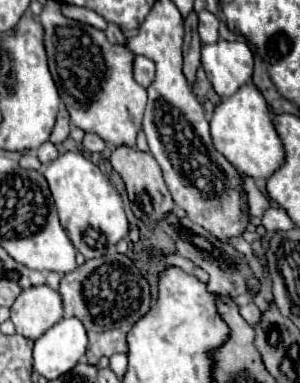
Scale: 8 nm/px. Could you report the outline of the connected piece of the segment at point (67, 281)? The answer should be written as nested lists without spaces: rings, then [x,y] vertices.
[[[109,252],[101,258],[87,260],[73,272],[67,272],[61,278],[59,292],[63,296],[65,316],[79,318],[87,330],[89,364],[97,364],[101,356],[127,352],[127,340],[125,340],[127,332],[141,316],[149,312],[151,306],[149,282],[143,278],[135,262],[119,252]]]

